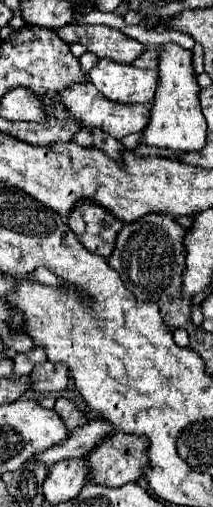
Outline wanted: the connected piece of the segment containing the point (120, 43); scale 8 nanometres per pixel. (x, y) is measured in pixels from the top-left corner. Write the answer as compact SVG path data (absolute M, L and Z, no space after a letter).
M70 24L56 32L68 44L80 42L88 48L88 52L94 52L98 58L108 58L122 64L130 64L138 58L138 54L146 52L144 44L110 26Z

